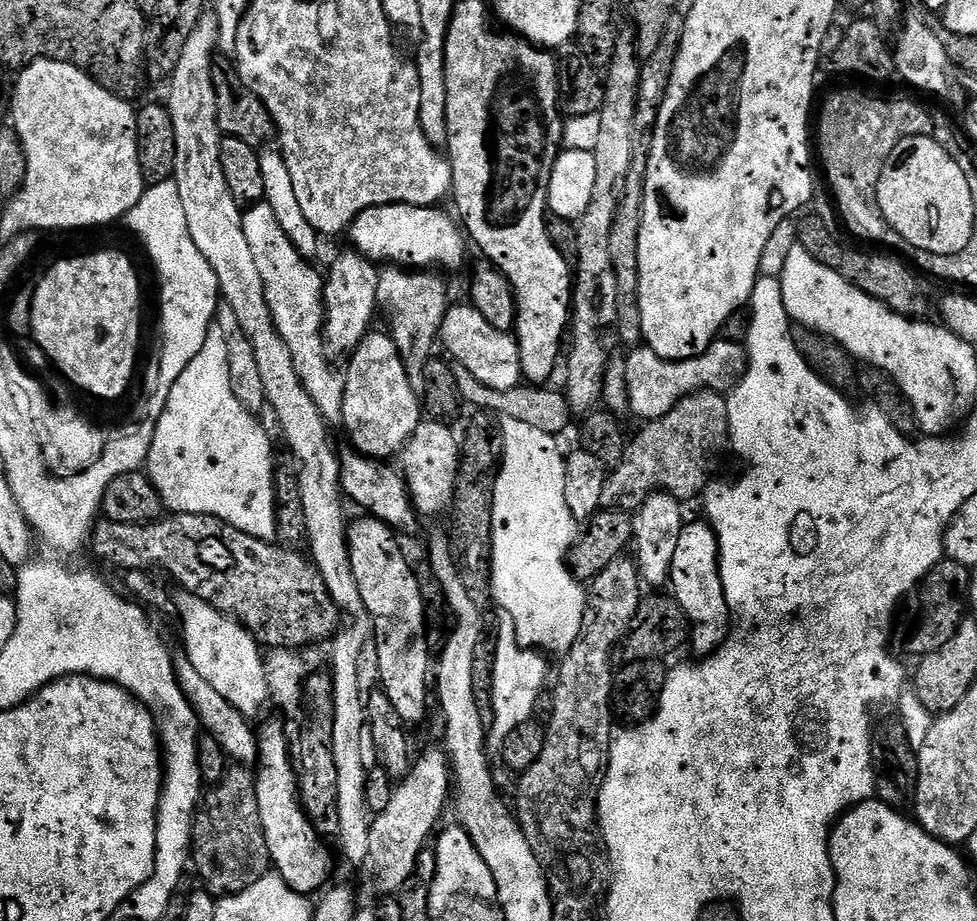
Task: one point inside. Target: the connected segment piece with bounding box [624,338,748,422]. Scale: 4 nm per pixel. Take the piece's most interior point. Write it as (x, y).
(655, 385)

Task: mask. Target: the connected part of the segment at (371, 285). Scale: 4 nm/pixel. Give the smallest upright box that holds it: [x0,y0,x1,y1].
[324,250,380,356]

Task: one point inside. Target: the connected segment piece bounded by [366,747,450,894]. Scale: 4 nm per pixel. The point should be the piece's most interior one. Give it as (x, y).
(398, 834)

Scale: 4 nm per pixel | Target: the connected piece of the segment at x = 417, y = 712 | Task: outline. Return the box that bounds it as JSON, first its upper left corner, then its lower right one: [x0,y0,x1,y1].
[348,514,430,726]

